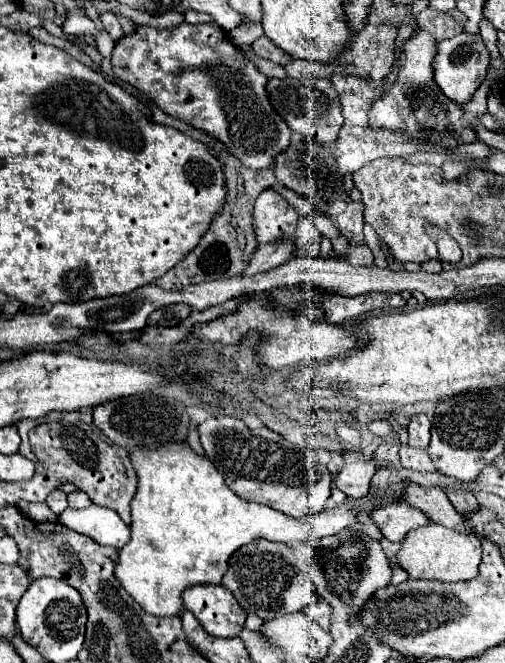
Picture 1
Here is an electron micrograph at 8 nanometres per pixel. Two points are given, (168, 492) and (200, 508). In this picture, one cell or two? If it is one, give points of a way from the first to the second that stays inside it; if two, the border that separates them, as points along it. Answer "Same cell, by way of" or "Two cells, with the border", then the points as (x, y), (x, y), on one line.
Same cell, by way of (193, 511)

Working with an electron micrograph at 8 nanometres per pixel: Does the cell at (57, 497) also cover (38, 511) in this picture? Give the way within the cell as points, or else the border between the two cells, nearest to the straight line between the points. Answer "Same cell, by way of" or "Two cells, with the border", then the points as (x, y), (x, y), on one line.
Two cells, with the border (45, 502), (46, 505), (48, 505), (48, 507), (50, 508), (50, 511), (53, 511), (56, 515), (58, 515)

